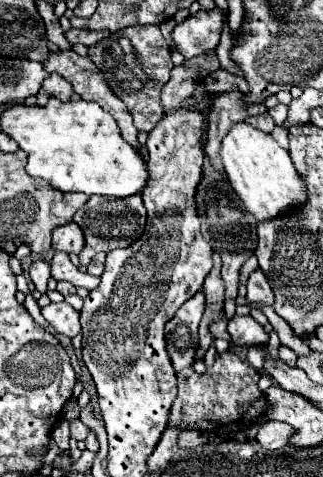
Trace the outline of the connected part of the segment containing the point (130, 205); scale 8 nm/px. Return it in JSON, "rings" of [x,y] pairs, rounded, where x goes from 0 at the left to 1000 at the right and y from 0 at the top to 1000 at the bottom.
{"rings":[[[430,407],[412,415],[276,411],[276,423],[251,440],[232,444],[226,461],[245,470],[245,478],[263,491],[263,520],[245,528],[245,545],[251,545],[251,553],[269,558],[294,532],[337,528],[350,520],[393,520],[424,499],[437,499],[437,491],[449,486],[455,444],[449,444],[449,432],[443,432],[443,419]]]}

